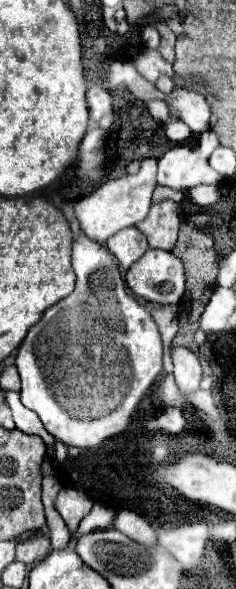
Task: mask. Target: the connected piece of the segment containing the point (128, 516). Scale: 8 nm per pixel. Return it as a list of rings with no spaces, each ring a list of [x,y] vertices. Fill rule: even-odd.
[[[120,510],[114,520],[114,528],[118,528],[122,534],[128,538],[146,544],[146,546],[156,546],[156,532],[152,526],[146,522],[146,518],[138,516],[132,510]]]

